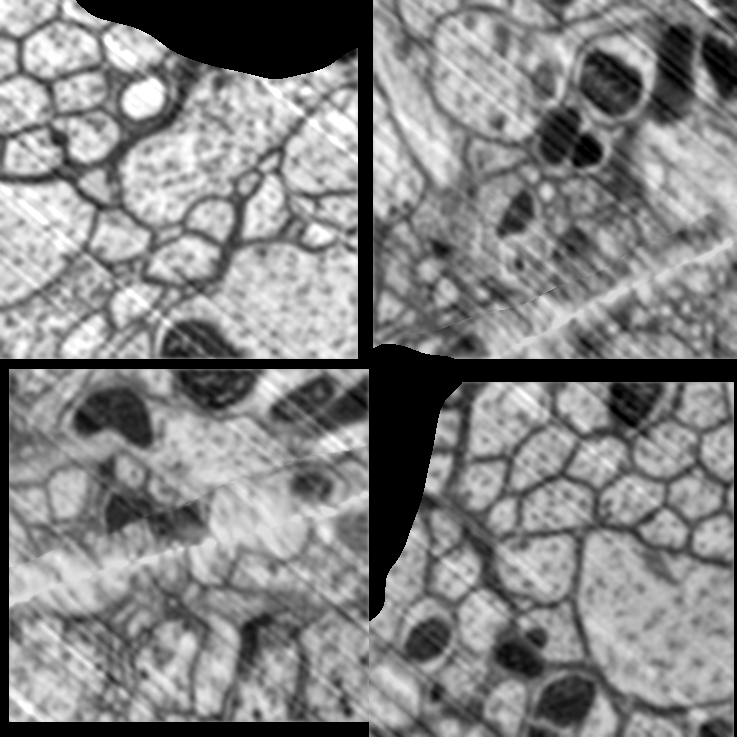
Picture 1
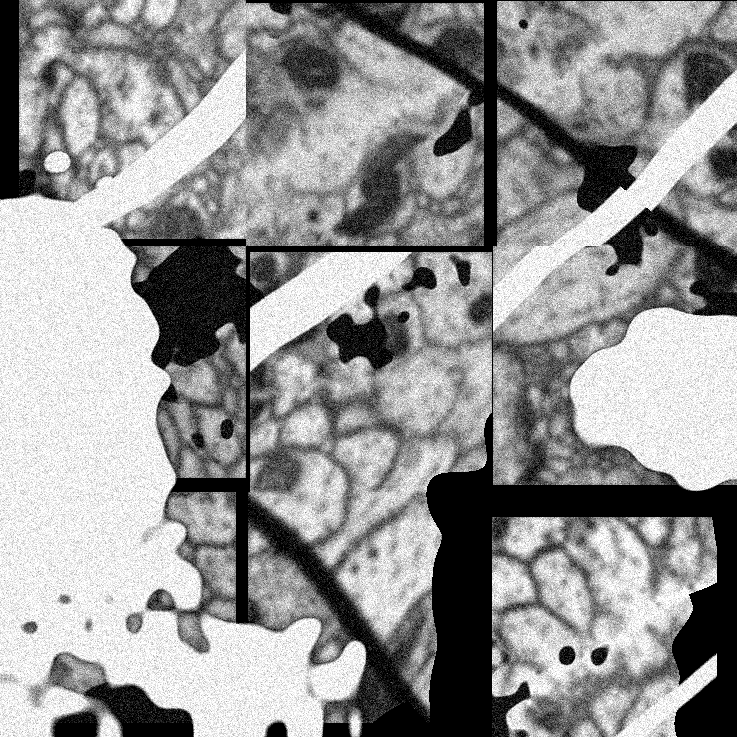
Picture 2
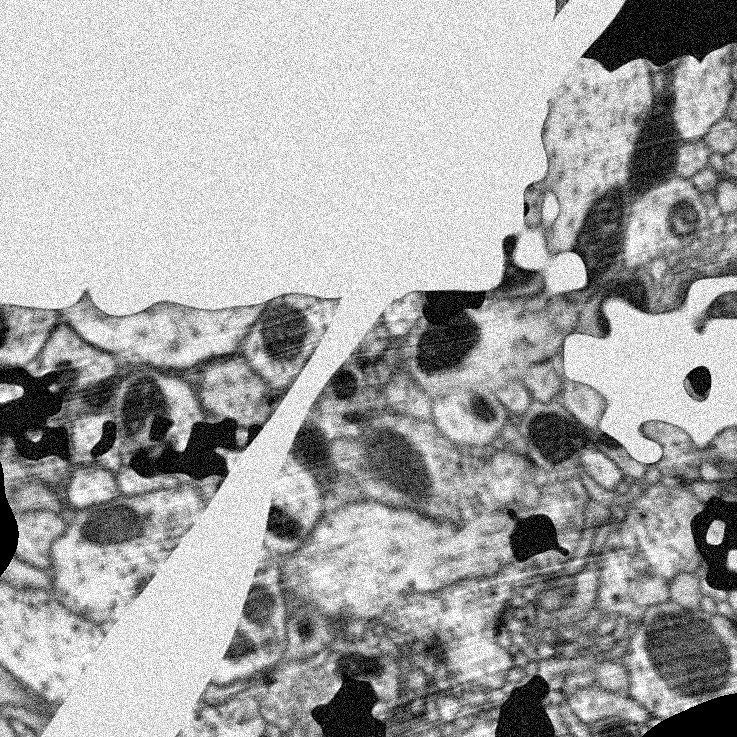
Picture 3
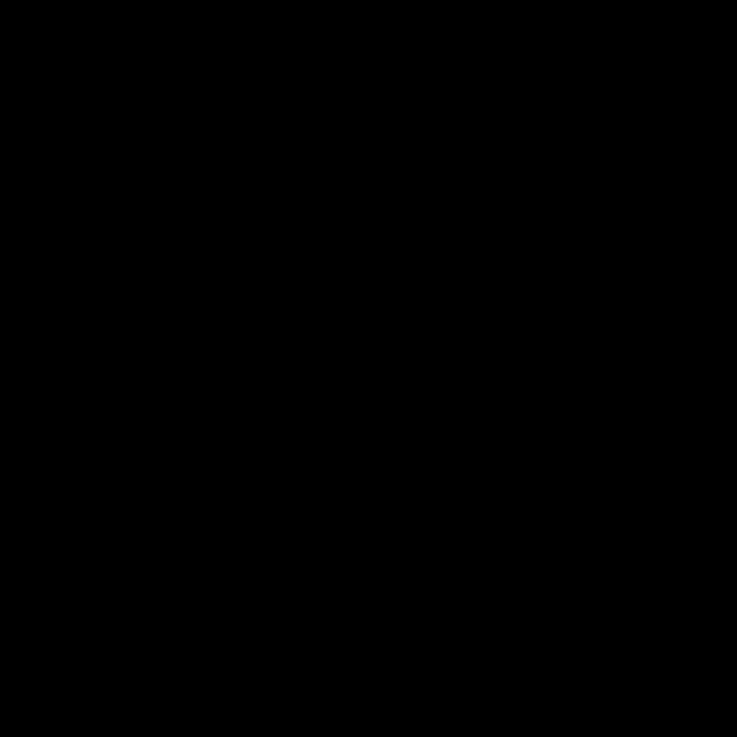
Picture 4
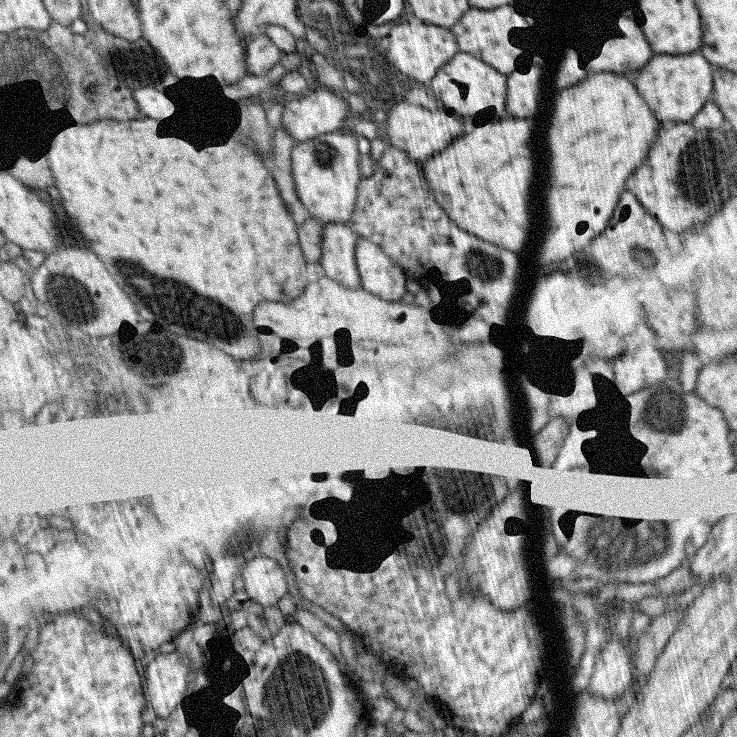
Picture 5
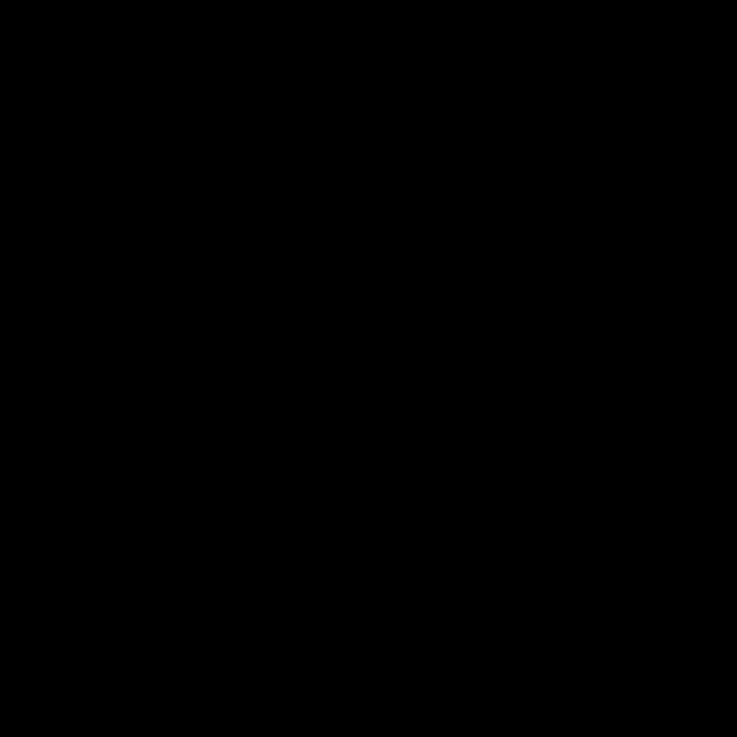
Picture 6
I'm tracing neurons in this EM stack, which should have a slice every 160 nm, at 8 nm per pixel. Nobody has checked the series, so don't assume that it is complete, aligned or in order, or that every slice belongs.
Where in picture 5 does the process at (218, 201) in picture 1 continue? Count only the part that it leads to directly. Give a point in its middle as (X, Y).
(323, 111)

